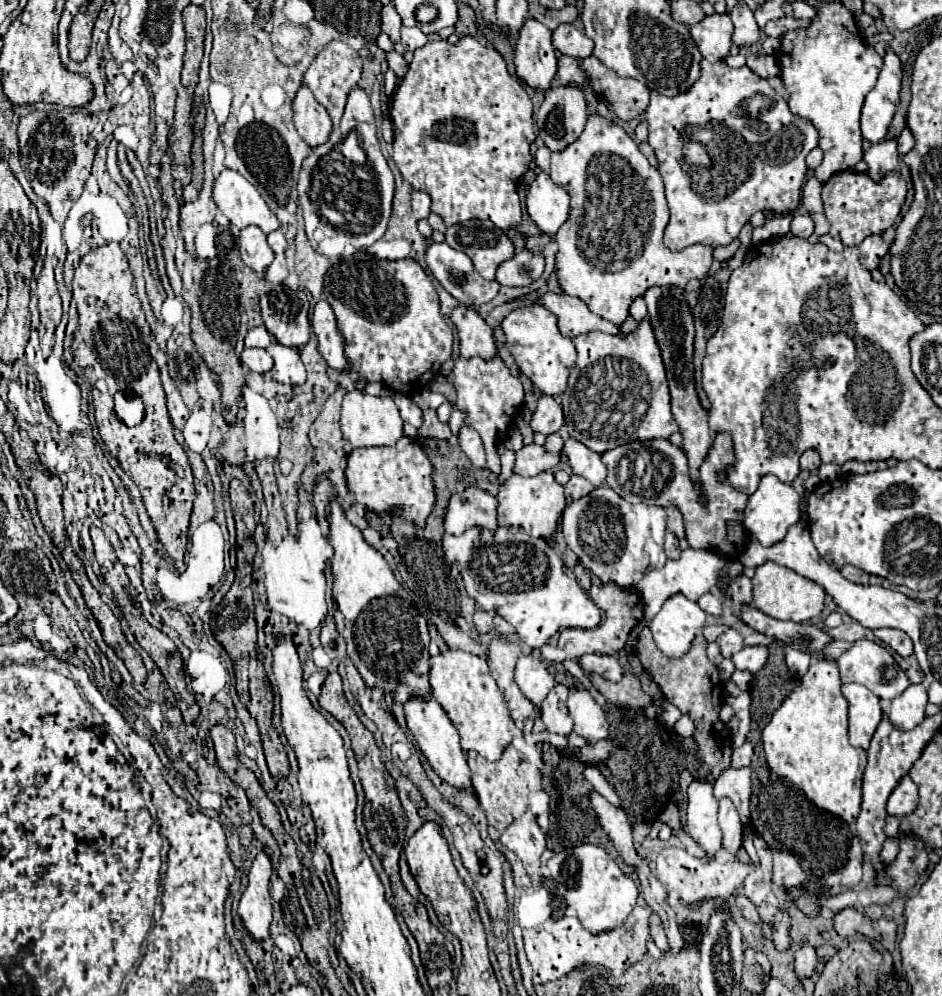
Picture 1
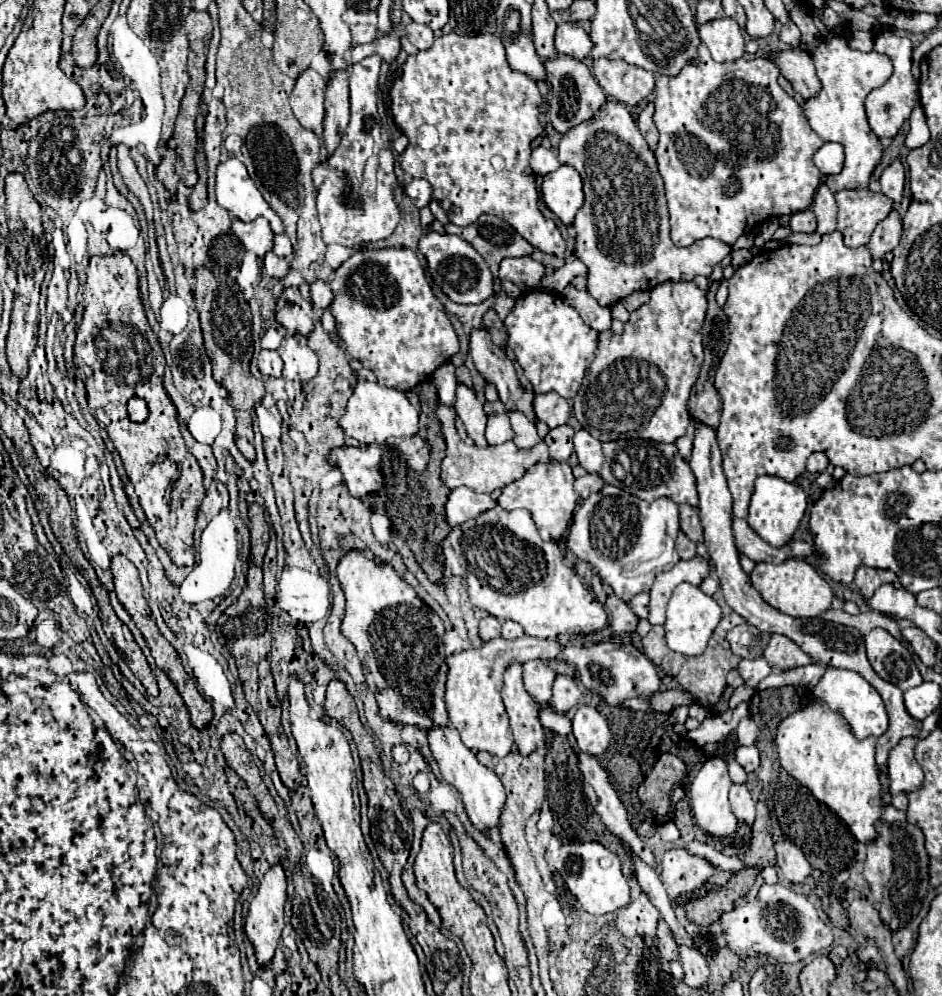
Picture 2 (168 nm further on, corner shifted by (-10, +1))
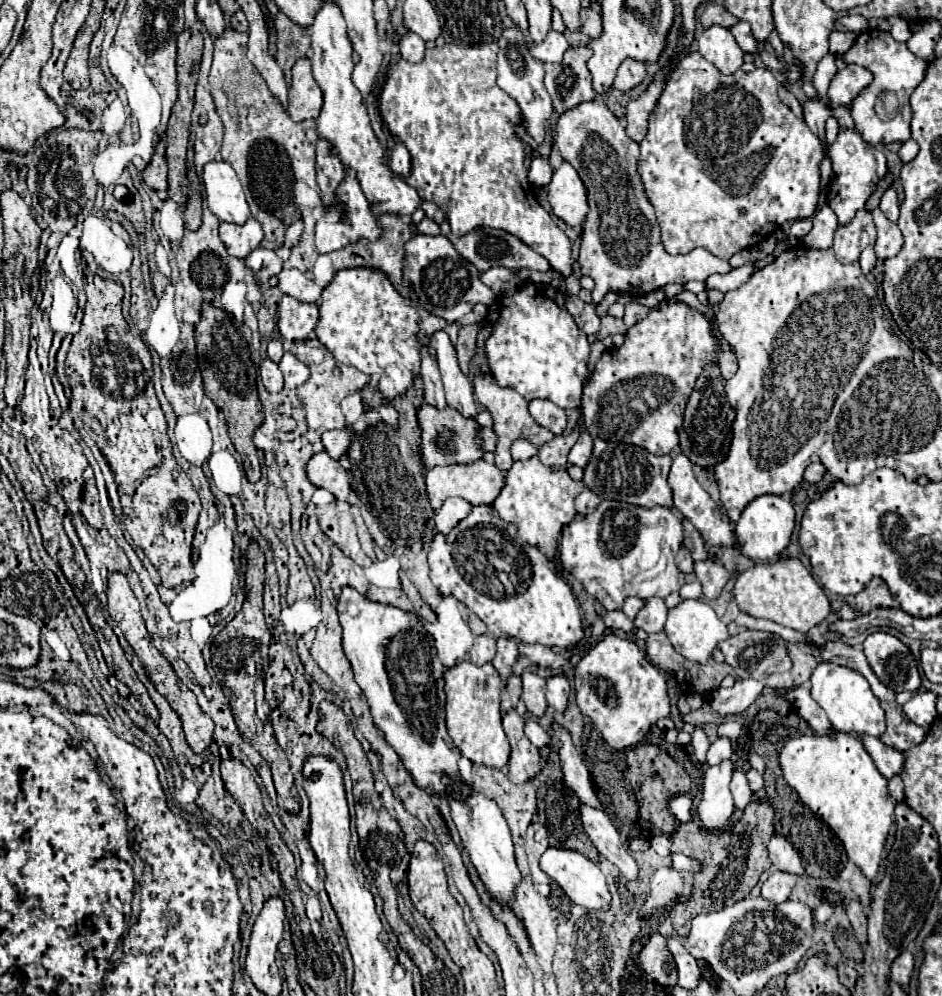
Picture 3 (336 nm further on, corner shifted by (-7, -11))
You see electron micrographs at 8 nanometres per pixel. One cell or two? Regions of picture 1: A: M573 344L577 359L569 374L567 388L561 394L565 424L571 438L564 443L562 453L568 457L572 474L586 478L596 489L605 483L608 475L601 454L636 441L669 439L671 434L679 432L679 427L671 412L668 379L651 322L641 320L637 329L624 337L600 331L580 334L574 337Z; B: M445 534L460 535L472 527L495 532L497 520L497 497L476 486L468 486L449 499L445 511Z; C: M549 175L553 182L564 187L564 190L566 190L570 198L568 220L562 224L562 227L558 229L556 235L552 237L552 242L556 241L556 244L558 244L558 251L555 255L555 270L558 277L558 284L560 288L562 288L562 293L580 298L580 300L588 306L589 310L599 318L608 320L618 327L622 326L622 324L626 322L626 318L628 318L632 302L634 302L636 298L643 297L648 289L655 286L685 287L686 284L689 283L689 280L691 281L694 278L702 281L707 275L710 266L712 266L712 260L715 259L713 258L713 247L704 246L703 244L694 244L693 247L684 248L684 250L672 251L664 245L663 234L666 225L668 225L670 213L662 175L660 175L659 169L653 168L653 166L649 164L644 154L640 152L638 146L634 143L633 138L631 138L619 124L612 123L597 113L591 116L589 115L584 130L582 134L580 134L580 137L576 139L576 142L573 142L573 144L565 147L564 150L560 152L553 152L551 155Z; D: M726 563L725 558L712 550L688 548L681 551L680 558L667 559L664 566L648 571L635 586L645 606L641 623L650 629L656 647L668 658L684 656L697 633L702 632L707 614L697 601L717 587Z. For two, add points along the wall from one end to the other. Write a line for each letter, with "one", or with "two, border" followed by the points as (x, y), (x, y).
A: two, border (571, 438), (581, 441), (589, 449), (600, 455)
B: one
C: one
D: two, border (696, 602), (679, 592), (674, 593), (661, 605), (659, 610), (646, 624)

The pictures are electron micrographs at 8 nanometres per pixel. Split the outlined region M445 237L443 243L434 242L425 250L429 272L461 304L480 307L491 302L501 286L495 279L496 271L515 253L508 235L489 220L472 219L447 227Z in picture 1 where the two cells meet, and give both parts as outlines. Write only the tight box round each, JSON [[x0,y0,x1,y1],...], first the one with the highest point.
[[445,219,515,281],[425,241,500,307]]

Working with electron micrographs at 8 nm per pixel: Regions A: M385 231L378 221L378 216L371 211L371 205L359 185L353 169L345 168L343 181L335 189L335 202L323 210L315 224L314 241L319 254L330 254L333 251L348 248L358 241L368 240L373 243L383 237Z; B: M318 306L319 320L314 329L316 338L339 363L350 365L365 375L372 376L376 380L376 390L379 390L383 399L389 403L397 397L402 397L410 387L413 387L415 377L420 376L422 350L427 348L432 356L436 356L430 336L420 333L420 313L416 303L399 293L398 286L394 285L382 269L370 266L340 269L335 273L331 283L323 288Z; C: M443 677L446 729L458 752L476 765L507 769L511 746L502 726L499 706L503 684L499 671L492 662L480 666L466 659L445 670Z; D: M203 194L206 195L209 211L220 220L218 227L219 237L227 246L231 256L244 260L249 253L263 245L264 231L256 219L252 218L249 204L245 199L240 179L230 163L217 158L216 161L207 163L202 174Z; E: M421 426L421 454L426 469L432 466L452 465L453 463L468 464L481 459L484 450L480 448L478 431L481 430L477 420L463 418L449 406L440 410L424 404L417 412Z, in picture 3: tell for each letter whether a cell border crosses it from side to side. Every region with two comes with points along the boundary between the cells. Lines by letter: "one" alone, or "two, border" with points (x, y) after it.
A: one
B: one
C: one
D: two, border (251, 218), (243, 224), (220, 222)
E: one

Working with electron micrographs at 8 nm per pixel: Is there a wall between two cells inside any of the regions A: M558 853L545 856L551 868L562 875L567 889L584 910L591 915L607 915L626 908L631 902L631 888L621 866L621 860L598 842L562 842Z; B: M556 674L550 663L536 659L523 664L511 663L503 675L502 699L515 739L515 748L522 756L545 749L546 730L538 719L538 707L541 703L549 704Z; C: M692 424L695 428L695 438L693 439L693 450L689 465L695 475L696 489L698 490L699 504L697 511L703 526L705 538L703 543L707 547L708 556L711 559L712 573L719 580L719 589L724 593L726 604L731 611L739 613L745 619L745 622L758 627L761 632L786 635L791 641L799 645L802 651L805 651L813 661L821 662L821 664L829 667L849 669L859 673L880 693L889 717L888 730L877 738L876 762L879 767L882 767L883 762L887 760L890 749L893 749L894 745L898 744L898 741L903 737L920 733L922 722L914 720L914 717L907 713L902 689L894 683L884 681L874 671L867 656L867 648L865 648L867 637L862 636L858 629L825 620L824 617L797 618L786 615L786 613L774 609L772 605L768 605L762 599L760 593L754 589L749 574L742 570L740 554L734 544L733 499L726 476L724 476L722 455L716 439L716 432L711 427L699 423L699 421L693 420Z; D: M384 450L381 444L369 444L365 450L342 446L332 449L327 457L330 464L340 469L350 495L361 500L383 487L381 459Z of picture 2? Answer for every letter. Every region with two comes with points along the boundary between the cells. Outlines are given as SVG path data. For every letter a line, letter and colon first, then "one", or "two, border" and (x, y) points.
A: one
B: two, border (523, 664), (522, 684), (525, 691), (538, 704)
C: one
D: one

